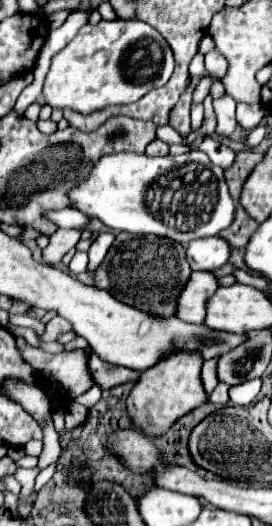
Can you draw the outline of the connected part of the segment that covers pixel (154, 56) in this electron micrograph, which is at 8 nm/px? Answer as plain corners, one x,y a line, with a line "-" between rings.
101,20
99,24
85,24
79,34
53,56
51,70
47,72
45,84
43,84
43,96
45,102
51,108
73,108
77,112
89,114
93,110
105,108
109,104
131,104
137,102
143,94
147,94
153,88
163,86
173,72
173,54
165,38
147,26
141,20

